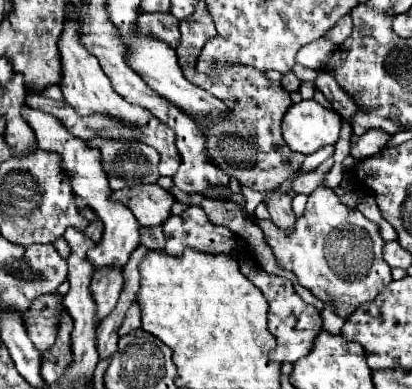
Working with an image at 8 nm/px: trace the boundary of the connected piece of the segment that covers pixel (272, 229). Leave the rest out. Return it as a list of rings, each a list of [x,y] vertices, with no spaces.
[[[316,187],[308,195],[304,215],[296,219],[292,233],[282,231],[272,219],[254,217],[254,223],[262,229],[264,239],[276,257],[276,263],[282,269],[292,271],[298,277],[298,283],[306,287],[312,295],[316,295],[320,301],[334,303],[334,311],[338,311],[338,315],[342,315],[344,319],[346,315],[352,315],[362,303],[370,303],[392,281],[390,265],[382,259],[384,239],[380,237],[380,227],[368,221],[360,211],[340,203],[330,187]]]

